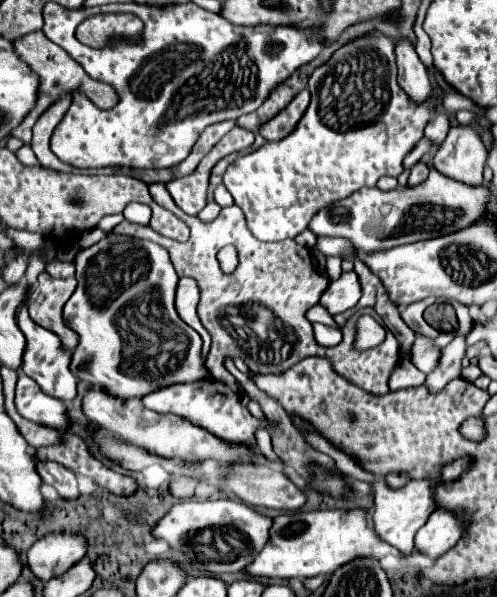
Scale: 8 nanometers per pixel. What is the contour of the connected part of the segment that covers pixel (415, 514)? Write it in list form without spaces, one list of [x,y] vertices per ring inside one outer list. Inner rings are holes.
[[[302,432],[300,433],[306,438],[307,442],[316,448],[317,450],[329,455],[336,464],[336,467],[351,478],[366,481],[372,484],[372,490],[374,490],[374,528],[378,532],[378,536],[392,544],[392,546],[398,548],[405,557],[409,557],[414,552],[414,538],[416,532],[426,524],[428,516],[436,510],[436,502],[434,502],[434,486],[436,484],[446,484],[446,482],[452,482],[452,480],[458,480],[472,464],[474,464],[474,458],[472,456],[462,456],[462,458],[456,458],[454,462],[450,464],[444,464],[440,468],[440,474],[436,478],[422,478],[422,480],[410,480],[408,484],[404,484],[402,488],[390,488],[386,484],[386,480],[378,474],[371,474],[365,471],[345,453],[336,449],[329,441],[323,438],[316,432]]]

